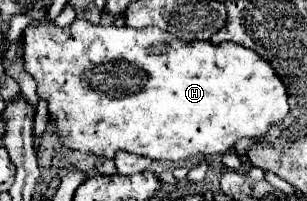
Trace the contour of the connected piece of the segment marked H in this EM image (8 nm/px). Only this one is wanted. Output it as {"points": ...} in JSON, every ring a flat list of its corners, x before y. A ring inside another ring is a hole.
{"points":[[76,19,68,27,56,27,52,23,40,25,40,27,26,27,22,33,24,43,24,69,30,73,38,85,36,95,38,99,44,99,48,103,48,117,54,121,54,133,60,137,62,145,72,151,90,153,104,159,114,159,118,151,142,155,148,159,166,159,166,161,180,161,188,157,204,157,214,153,226,153,234,147,236,139,250,137,256,139,268,131,268,127,276,121,282,121,284,115,288,115,288,95,284,83,276,77,270,63,260,59,254,51,248,51,242,45,236,43,222,43,220,47,214,47,210,41,180,41,172,33,160,29,160,27,146,27,146,29,132,29,132,27,102,27,94,25,88,19]]}

